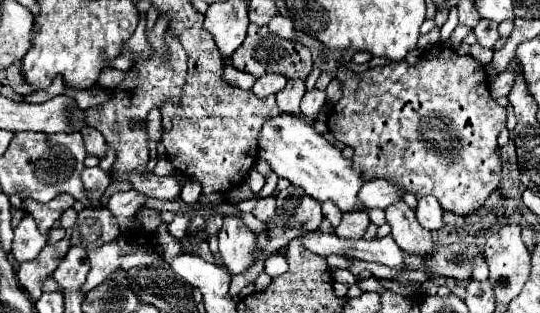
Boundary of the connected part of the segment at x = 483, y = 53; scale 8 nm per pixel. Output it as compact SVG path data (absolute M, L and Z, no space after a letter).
M472 44L470 46L470 56L474 56L480 64L490 64L490 60L492 60L492 54L494 54L494 50L486 50L486 48L482 48L480 44Z

